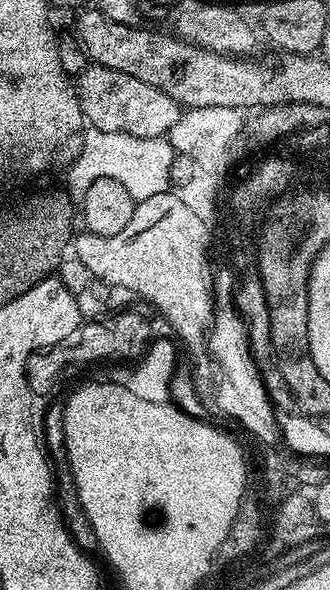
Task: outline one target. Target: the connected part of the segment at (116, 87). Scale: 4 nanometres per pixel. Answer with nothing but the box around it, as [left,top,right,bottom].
[79,65,183,139]

